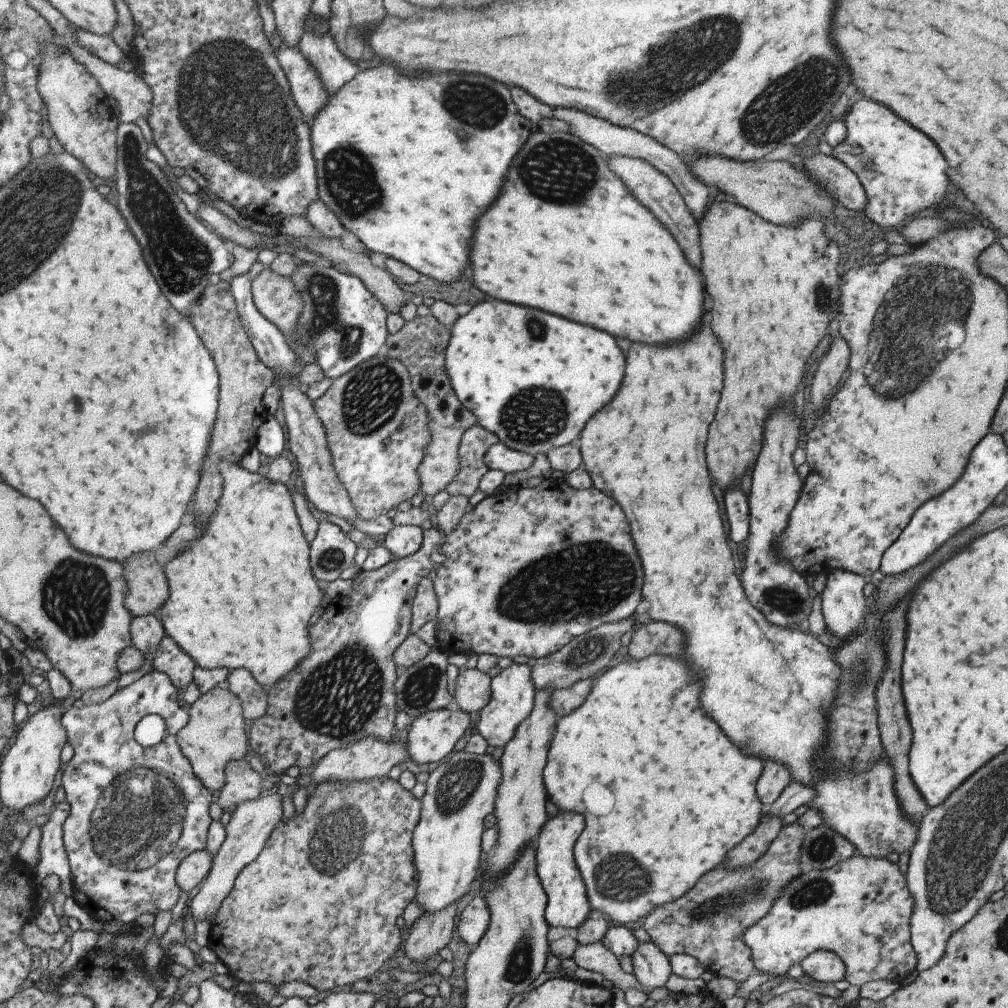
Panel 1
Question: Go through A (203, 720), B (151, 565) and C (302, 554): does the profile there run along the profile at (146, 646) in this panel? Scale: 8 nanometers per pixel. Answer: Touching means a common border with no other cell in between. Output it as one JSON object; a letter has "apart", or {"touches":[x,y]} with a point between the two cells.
{"A":"apart","B":{"touches":[142,614]},"C":{"touches":[160,623]}}

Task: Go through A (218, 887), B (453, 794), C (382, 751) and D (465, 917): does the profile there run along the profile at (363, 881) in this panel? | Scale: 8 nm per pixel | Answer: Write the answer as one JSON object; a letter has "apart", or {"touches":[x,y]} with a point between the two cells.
{"A":{"touches":[241,868]},"B":{"touches":[412,848]},"C":{"touches":[344,783]},"D":"apart"}

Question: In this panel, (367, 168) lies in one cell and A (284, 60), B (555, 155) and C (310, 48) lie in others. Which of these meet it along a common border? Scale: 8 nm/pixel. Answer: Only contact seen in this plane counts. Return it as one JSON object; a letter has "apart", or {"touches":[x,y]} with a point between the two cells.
{"A":{"touches":[317,111]},"B":{"touches":[501,184]},"C":{"touches":[343,84]}}

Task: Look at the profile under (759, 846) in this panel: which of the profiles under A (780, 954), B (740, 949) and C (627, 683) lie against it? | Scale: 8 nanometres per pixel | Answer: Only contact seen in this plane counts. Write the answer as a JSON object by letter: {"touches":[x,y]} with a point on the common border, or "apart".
{"A":"apart","B":{"touches":[756,857]},"C":{"touches":[743,838]}}

